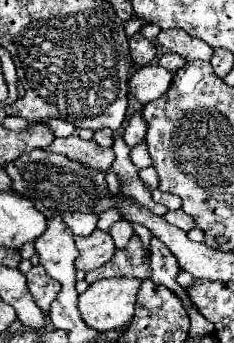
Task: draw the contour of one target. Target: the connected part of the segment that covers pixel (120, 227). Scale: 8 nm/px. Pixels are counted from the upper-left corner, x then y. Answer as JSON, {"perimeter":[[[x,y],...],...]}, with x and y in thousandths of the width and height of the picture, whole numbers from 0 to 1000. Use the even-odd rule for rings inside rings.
{"perimeter":[[[513,638],[513,644],[496,644],[479,662],[470,662],[470,691],[487,697],[487,708],[496,708],[496,720],[513,726],[556,691],[564,691],[564,656],[547,650],[547,644],[530,644],[530,638]]]}

